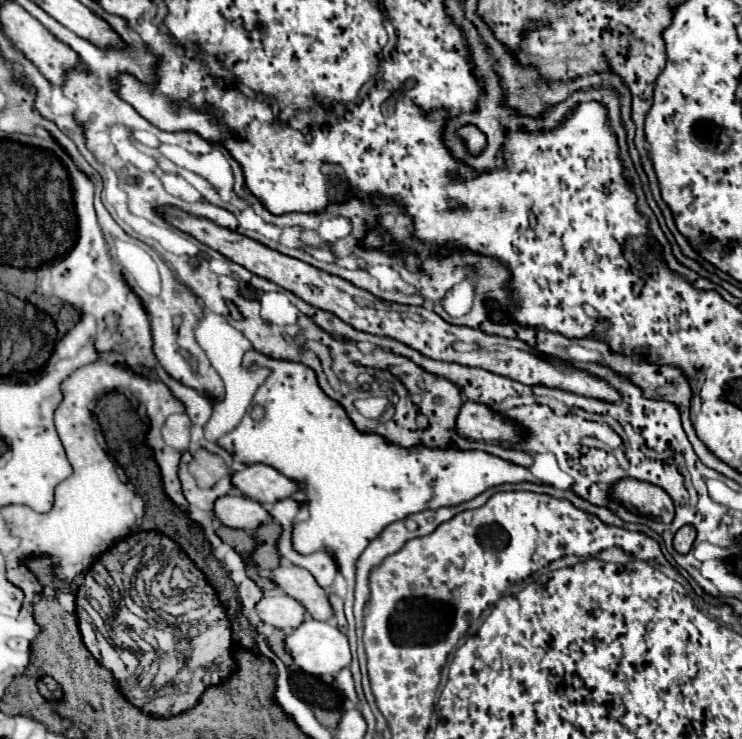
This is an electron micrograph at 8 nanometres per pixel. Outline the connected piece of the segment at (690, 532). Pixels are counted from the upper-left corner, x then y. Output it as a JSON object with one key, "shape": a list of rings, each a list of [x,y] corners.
{"shape":[[[684,525],[684,527],[674,535],[674,547],[676,547],[676,551],[682,553],[682,555],[690,553],[694,541],[696,541],[696,529],[694,529],[692,525]]]}

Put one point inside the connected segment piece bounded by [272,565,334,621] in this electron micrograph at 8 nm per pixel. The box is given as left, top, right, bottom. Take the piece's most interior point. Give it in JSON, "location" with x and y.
{"location":[298,583]}

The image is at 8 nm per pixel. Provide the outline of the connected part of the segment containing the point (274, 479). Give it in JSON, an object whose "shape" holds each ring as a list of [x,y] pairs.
{"shape":[[[262,463],[248,465],[244,471],[234,473],[232,483],[240,493],[254,501],[260,501],[262,505],[272,505],[300,491],[300,485],[294,479],[288,479],[274,467]]]}

